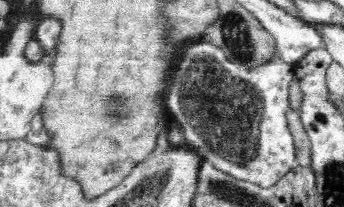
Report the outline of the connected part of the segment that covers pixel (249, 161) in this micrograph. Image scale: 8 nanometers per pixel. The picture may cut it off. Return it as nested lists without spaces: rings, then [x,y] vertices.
[[[199,38],[179,50],[179,60],[169,78],[169,90],[165,94],[165,106],[181,124],[186,145],[209,157],[214,167],[233,177],[270,187],[281,180],[287,172],[297,168],[297,152],[294,137],[288,126],[289,87],[295,78],[294,66],[283,61],[279,50],[262,65],[247,65],[231,62],[223,49]]]

